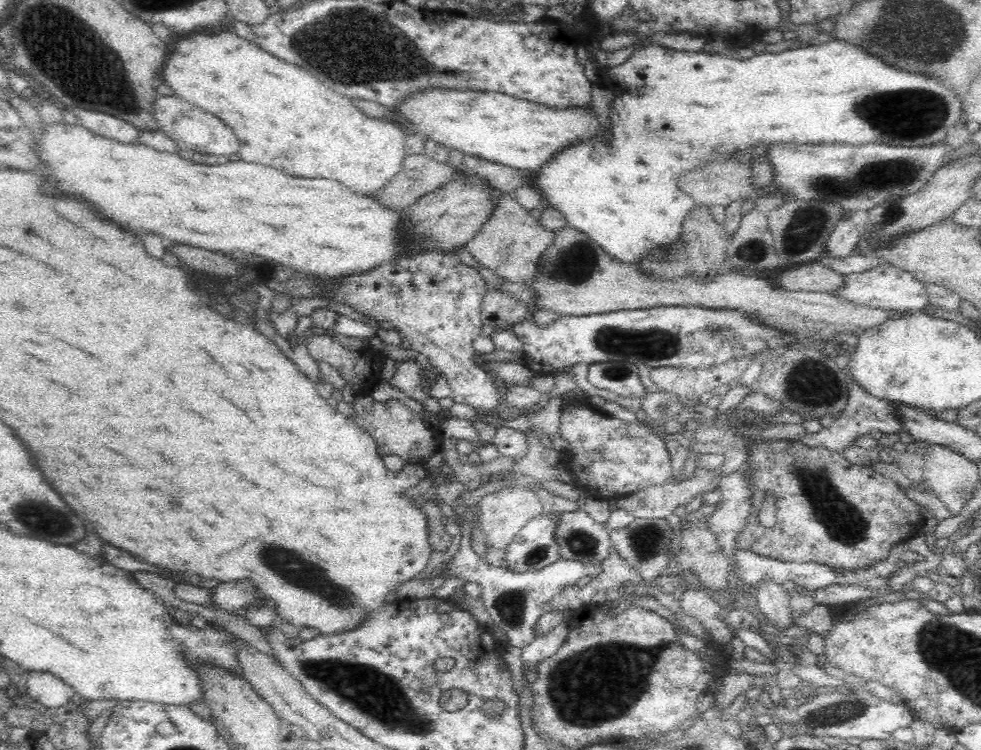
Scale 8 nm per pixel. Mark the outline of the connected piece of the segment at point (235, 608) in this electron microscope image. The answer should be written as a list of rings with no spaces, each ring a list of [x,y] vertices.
[[[250,579],[220,583],[210,593],[212,607],[234,615],[244,616],[245,608],[257,599],[256,584]]]

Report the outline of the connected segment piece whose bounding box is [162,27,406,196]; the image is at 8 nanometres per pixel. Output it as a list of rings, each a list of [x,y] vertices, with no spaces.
[[[218,28],[220,34],[192,34],[184,40],[180,40],[172,52],[172,56],[166,60],[166,66],[162,70],[162,76],[166,80],[166,84],[174,90],[174,96],[222,118],[226,122],[226,126],[230,126],[236,134],[236,138],[240,140],[240,158],[244,162],[256,162],[256,164],[266,164],[266,166],[274,166],[278,170],[282,170],[284,174],[298,174],[300,178],[332,178],[332,180],[338,180],[342,182],[344,186],[348,186],[350,190],[354,190],[356,194],[374,194],[378,192],[382,186],[386,186],[394,176],[396,176],[402,168],[402,160],[404,160],[404,132],[402,128],[398,128],[394,122],[382,122],[382,120],[376,120],[376,118],[366,118],[358,108],[352,106],[350,98],[344,98],[340,94],[336,94],[334,90],[326,88],[318,78],[310,76],[306,70],[298,68],[298,66],[292,66],[288,62],[282,62],[280,58],[274,58],[272,54],[268,54],[266,50],[262,50],[260,46],[254,46],[252,42],[236,36],[236,33],[229,28]]]

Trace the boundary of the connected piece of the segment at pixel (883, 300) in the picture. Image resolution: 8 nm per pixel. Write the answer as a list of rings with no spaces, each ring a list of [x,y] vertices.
[[[882,262],[866,272],[845,276],[844,286],[832,293],[848,302],[879,308],[882,310],[897,310],[897,312],[922,311],[929,303],[926,284],[919,282],[906,270],[892,266],[888,262]]]

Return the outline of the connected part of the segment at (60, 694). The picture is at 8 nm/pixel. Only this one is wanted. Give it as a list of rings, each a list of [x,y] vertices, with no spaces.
[[[27,671],[25,687],[29,701],[56,710],[79,699],[75,688],[48,671]]]

